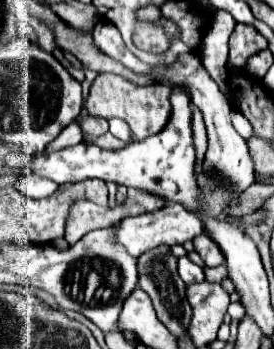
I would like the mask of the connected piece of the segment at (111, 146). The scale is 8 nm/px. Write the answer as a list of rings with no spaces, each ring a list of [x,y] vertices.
[[[103,134],[101,138],[97,138],[97,140],[93,140],[93,144],[97,144],[99,148],[105,148],[105,150],[121,150],[121,148],[125,148],[127,146],[127,142],[123,142],[123,140],[119,140],[119,138],[115,138],[113,134]]]

